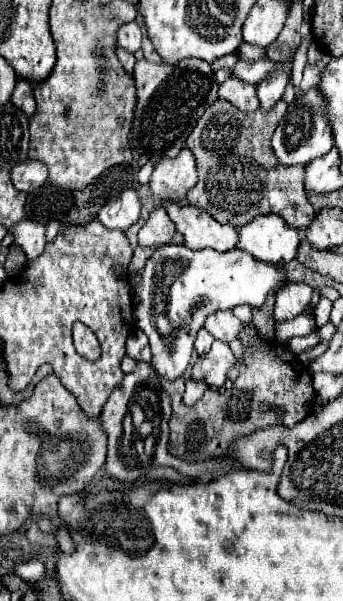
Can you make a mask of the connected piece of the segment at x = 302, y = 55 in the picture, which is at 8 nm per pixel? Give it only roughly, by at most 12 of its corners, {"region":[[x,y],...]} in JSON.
{"region":[[313,39],[301,43],[293,57],[291,85],[299,89],[303,67],[307,63],[307,49]]}

